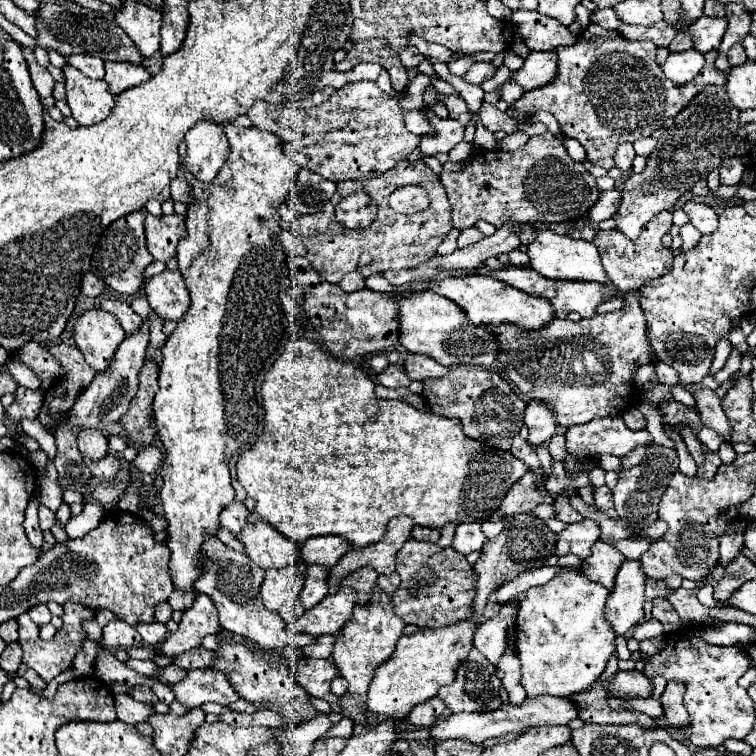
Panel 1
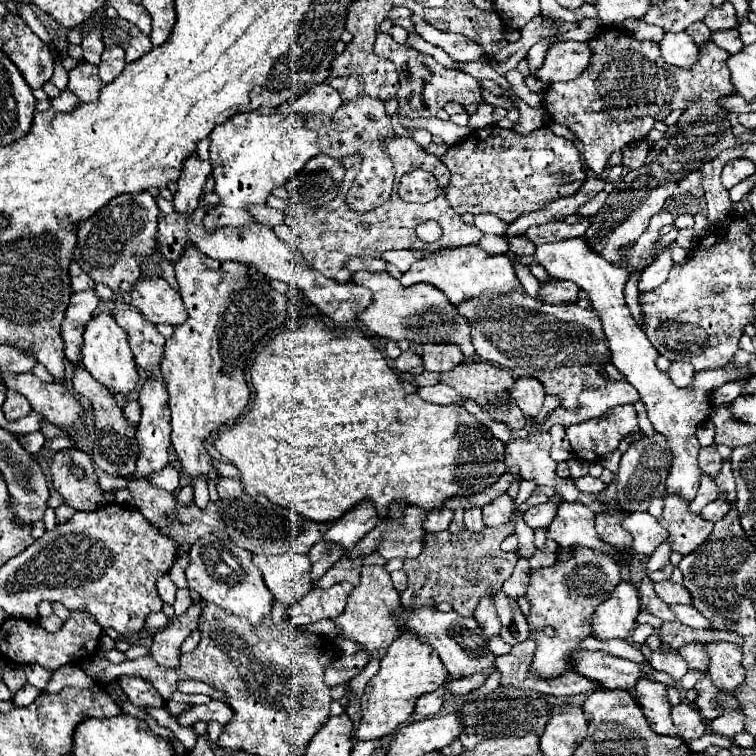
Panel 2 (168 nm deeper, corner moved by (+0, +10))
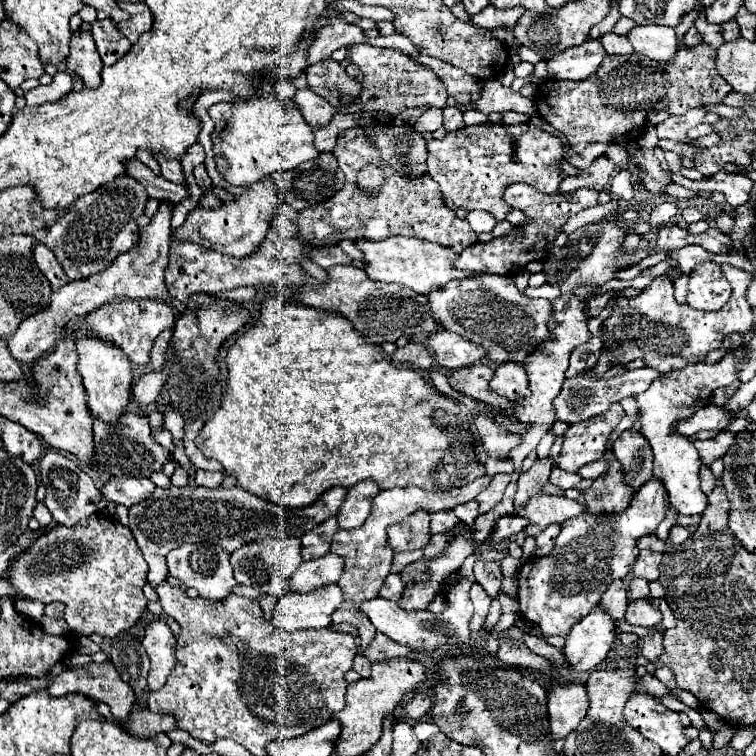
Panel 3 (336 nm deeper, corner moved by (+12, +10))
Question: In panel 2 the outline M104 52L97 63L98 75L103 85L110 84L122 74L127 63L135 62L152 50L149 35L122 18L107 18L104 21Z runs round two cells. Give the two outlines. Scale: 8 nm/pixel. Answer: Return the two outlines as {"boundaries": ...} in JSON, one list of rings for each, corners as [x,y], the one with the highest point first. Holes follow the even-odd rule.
{"boundaries":[[[[105,17],[103,44],[105,47],[118,46],[124,50],[124,58],[127,63],[142,58],[142,55],[148,53],[153,47],[149,35],[119,17],[113,20]]],[[[118,46],[104,47],[100,62],[97,63],[98,75],[103,85],[110,84],[122,74],[127,64],[124,55],[124,50]]]]}

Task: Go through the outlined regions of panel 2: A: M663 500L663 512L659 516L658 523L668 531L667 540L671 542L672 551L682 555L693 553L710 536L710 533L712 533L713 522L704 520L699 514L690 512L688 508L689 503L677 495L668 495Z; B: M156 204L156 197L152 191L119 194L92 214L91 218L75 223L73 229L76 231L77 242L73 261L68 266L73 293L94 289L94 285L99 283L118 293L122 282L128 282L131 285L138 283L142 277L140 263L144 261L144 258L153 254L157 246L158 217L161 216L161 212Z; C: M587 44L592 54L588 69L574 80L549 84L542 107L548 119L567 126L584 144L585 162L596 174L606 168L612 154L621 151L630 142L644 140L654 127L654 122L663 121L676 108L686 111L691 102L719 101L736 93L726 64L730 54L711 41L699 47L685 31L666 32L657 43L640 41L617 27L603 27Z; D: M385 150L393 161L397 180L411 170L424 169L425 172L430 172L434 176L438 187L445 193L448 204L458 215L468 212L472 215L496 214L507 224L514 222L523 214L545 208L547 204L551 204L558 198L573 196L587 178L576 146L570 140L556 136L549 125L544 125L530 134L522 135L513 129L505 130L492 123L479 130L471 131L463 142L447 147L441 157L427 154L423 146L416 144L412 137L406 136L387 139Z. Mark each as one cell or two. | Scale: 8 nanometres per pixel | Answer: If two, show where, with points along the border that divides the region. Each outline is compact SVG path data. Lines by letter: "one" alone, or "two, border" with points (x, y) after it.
A: one
B: two, border (73, 261), (84, 272), (95, 283)
C: two, border (658, 43), (660, 55), (666, 62), (686, 68), (697, 58), (699, 47)
D: two, border (440, 157), (439, 159), (445, 165), (450, 175), (449, 181), (442, 190)

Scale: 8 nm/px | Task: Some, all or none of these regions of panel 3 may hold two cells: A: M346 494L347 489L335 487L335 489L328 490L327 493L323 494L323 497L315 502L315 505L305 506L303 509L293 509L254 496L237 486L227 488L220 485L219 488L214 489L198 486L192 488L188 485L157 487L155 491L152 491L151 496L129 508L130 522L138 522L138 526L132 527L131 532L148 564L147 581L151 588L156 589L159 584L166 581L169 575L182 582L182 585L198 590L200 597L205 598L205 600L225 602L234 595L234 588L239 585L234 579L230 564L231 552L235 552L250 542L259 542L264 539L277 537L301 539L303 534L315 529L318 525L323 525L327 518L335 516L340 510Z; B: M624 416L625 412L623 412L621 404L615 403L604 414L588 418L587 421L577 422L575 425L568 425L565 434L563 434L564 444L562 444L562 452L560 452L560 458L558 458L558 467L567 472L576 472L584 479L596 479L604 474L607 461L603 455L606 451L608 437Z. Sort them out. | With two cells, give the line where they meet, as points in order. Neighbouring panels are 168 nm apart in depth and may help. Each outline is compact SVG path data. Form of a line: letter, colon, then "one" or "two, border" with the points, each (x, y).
A: two, border (229, 553), (219, 545), (206, 540), (181, 543), (166, 555), (169, 574)
B: two, border (602, 457), (586, 463), (577, 472)

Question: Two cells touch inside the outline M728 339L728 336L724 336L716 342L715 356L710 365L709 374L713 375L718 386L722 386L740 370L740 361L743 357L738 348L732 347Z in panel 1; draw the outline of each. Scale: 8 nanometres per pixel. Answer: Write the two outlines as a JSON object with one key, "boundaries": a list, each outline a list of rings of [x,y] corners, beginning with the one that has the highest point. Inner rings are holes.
{"boundaries":[[[[724,336],[716,342],[715,356],[709,370],[710,375],[716,374],[716,372],[719,372],[719,370],[724,367],[724,363],[726,362],[728,355],[730,355],[730,351],[732,351],[732,344],[728,339],[728,336]]],[[[732,347],[730,355],[728,355],[727,360],[724,363],[724,367],[713,375],[714,380],[718,382],[718,386],[722,386],[726,380],[730,380],[730,378],[740,370],[740,361],[742,360],[742,357],[738,348]]]]}

